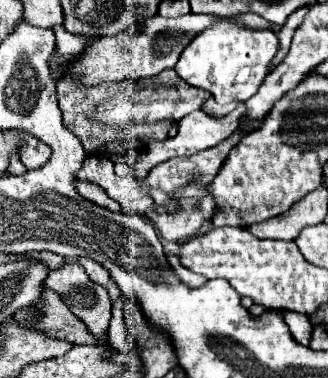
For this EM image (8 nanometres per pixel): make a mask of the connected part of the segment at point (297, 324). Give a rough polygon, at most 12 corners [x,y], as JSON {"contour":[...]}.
{"contour":[[288,312],[292,336],[300,344],[308,346],[312,336],[312,324],[308,316]]}

